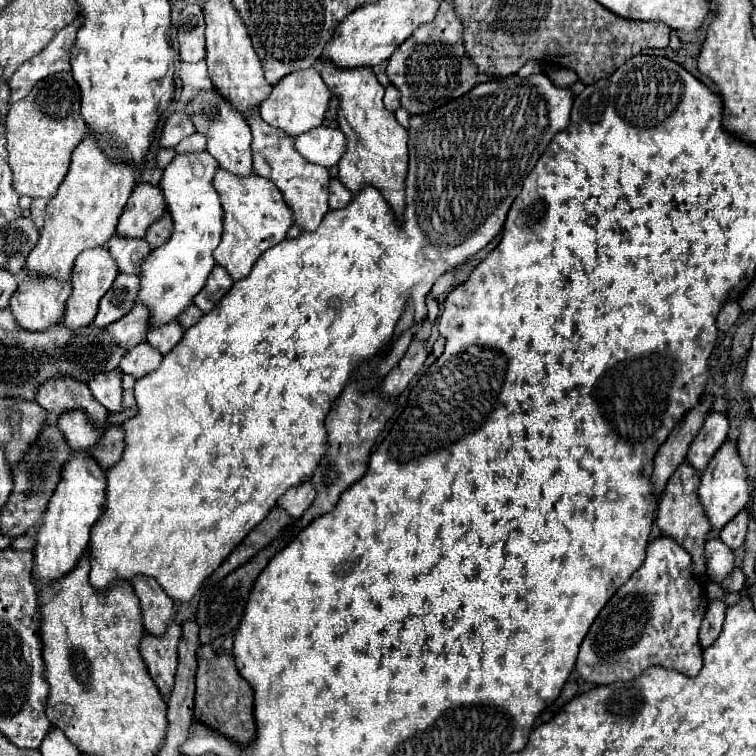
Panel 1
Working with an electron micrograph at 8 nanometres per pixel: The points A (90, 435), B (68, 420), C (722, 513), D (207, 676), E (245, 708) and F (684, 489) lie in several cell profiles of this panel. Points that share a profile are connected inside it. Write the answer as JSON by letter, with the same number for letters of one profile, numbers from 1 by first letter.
{"A":1,"B":1,"C":2,"D":3,"E":3,"F":4}

